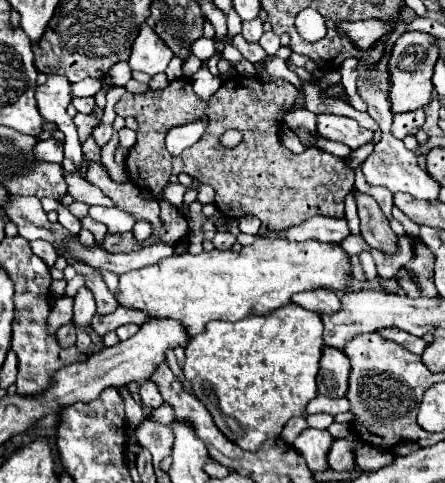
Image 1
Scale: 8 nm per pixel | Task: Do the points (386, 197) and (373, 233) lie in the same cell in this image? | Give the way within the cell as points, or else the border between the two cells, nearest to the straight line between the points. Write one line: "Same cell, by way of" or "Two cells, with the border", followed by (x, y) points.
Two cells, with the border (356, 191), (368, 194), (368, 196), (374, 198), (384, 216), (390, 221)

